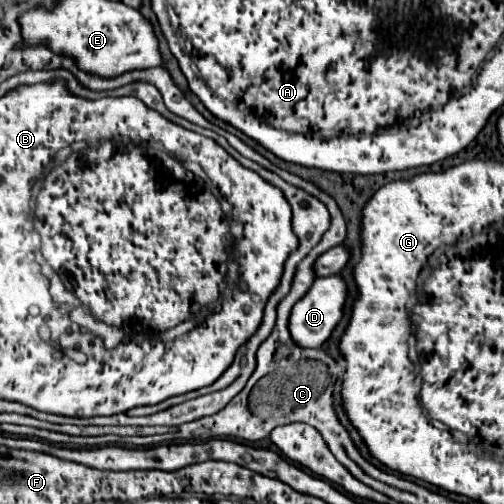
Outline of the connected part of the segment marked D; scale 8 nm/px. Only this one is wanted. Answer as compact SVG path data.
M335 274L327 278L317 278L311 290L293 306L293 312L289 318L289 330L293 340L305 348L319 348L333 334L337 324L343 320L347 294L349 294L349 288L343 276Z

